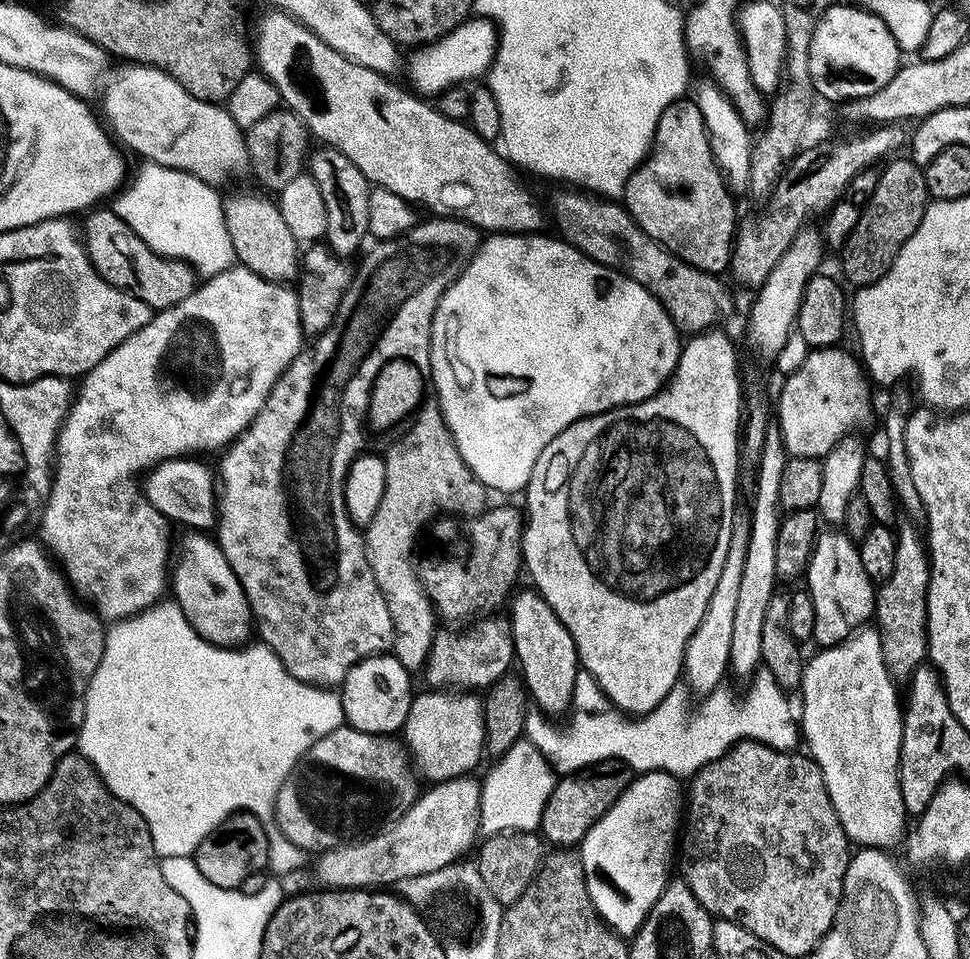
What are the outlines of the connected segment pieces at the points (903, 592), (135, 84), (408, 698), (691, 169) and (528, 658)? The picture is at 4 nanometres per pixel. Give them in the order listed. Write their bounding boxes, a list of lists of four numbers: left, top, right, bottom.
[[874,535,931,678],[102,62,249,186],[338,654,414,736],[622,98,738,274],[510,590,581,718]]

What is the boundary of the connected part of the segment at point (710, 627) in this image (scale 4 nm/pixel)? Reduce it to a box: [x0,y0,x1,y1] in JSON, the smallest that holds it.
[683,534,748,694]

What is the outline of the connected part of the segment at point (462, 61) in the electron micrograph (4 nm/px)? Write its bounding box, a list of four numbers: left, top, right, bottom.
[406,18,498,94]

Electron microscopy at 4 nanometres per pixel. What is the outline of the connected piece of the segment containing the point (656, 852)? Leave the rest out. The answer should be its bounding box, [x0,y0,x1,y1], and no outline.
[578,770,684,938]

